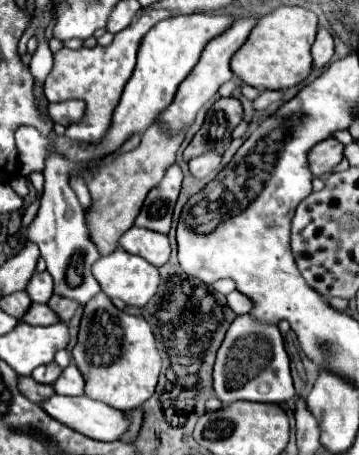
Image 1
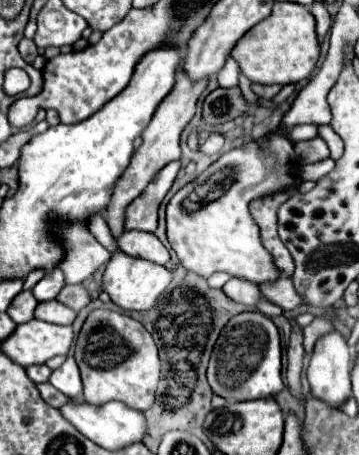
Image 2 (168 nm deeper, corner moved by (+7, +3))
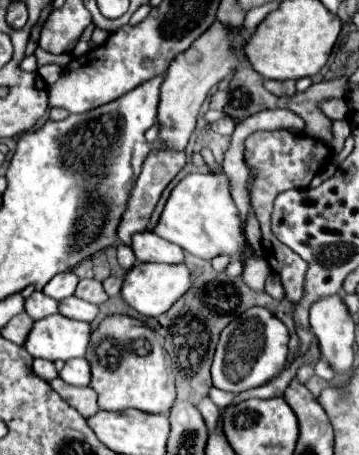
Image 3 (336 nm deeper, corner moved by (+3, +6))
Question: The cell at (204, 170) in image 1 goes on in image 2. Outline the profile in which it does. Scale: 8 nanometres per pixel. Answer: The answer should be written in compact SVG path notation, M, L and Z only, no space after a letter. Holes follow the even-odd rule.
M212 135L208 141L204 141L200 145L200 151L204 155L216 155L222 149L222 143L224 143L224 137L222 135Z

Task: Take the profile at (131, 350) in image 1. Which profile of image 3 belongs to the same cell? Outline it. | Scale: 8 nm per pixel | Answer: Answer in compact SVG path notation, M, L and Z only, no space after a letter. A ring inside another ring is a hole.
M106 316L92 332L86 360L92 366L90 386L98 392L100 410L120 412L136 408L148 414L168 414L176 400L174 368L164 350L164 338L142 320L130 316Z

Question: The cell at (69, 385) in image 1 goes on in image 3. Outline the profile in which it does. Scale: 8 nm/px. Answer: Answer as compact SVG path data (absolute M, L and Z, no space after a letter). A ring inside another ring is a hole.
M72 358L64 364L60 378L72 386L88 386L90 384L90 364L86 358Z

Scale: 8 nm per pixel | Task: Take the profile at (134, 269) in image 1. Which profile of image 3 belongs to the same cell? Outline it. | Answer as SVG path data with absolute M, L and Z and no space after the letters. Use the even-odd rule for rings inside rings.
M136 264L124 278L122 298L136 308L142 316L160 316L164 314L184 292L190 288L190 270L186 264Z

